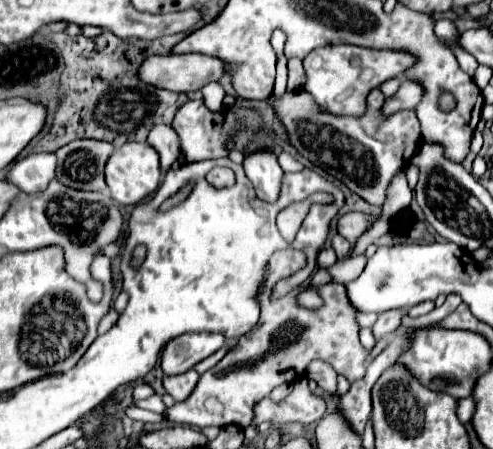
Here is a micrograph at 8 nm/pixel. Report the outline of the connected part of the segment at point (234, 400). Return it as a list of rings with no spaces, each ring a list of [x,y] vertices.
[[[329,282],[325,286],[317,286],[317,290],[323,298],[323,306],[317,310],[299,308],[293,296],[269,300],[261,294],[261,318],[257,326],[247,336],[241,336],[237,346],[231,348],[217,366],[201,376],[197,390],[193,390],[187,402],[165,410],[169,422],[181,422],[197,428],[223,428],[227,424],[247,428],[253,418],[253,406],[261,398],[269,396],[279,384],[301,378],[307,364],[315,358],[329,362],[335,372],[345,376],[349,382],[363,378],[369,352],[359,342],[357,310],[351,306],[345,286]]]

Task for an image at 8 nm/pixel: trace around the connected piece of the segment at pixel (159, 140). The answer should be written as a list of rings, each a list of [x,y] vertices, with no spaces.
[[[155,124],[149,132],[147,142],[157,150],[161,170],[169,170],[171,164],[179,158],[179,138],[177,132],[171,130],[167,124]]]

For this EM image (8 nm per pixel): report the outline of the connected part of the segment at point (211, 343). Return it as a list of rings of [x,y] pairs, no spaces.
[[[183,334],[181,338],[173,338],[163,350],[161,368],[165,376],[185,374],[197,362],[205,360],[213,352],[217,352],[225,344],[223,334]]]

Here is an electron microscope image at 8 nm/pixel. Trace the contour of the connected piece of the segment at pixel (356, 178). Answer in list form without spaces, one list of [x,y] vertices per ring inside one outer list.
[[[305,90],[287,92],[281,98],[271,96],[269,104],[285,124],[291,146],[295,146],[303,158],[341,180],[351,192],[377,208],[385,204],[391,180],[413,158],[421,140],[415,110],[399,110],[385,116],[385,96],[381,90],[373,90],[369,94],[369,110],[361,118],[333,118],[331,114],[317,110],[317,106],[313,106],[313,98]]]

